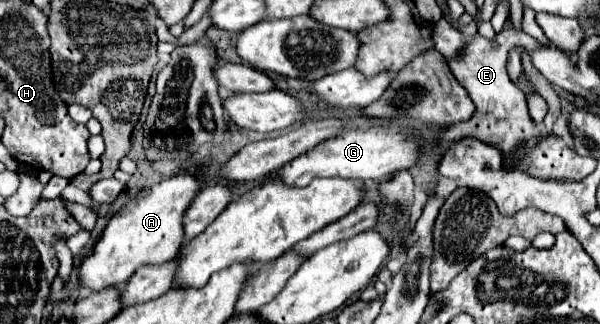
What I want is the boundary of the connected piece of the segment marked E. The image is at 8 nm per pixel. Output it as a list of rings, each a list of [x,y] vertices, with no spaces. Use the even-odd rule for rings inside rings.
[[[505,25],[503,31],[493,41],[489,41],[481,35],[475,35],[475,41],[465,47],[463,57],[453,59],[449,63],[451,73],[467,89],[477,111],[471,120],[441,130],[436,139],[437,145],[445,147],[446,143],[459,141],[463,137],[475,137],[487,145],[495,145],[507,157],[515,157],[517,151],[523,151],[527,147],[525,143],[531,143],[531,141],[539,143],[543,139],[543,133],[537,129],[537,125],[531,121],[531,117],[527,113],[527,101],[525,101],[523,91],[519,87],[515,87],[507,75],[507,55],[515,45],[525,50],[541,47],[541,43],[535,41],[531,35],[517,33],[513,27]]]

